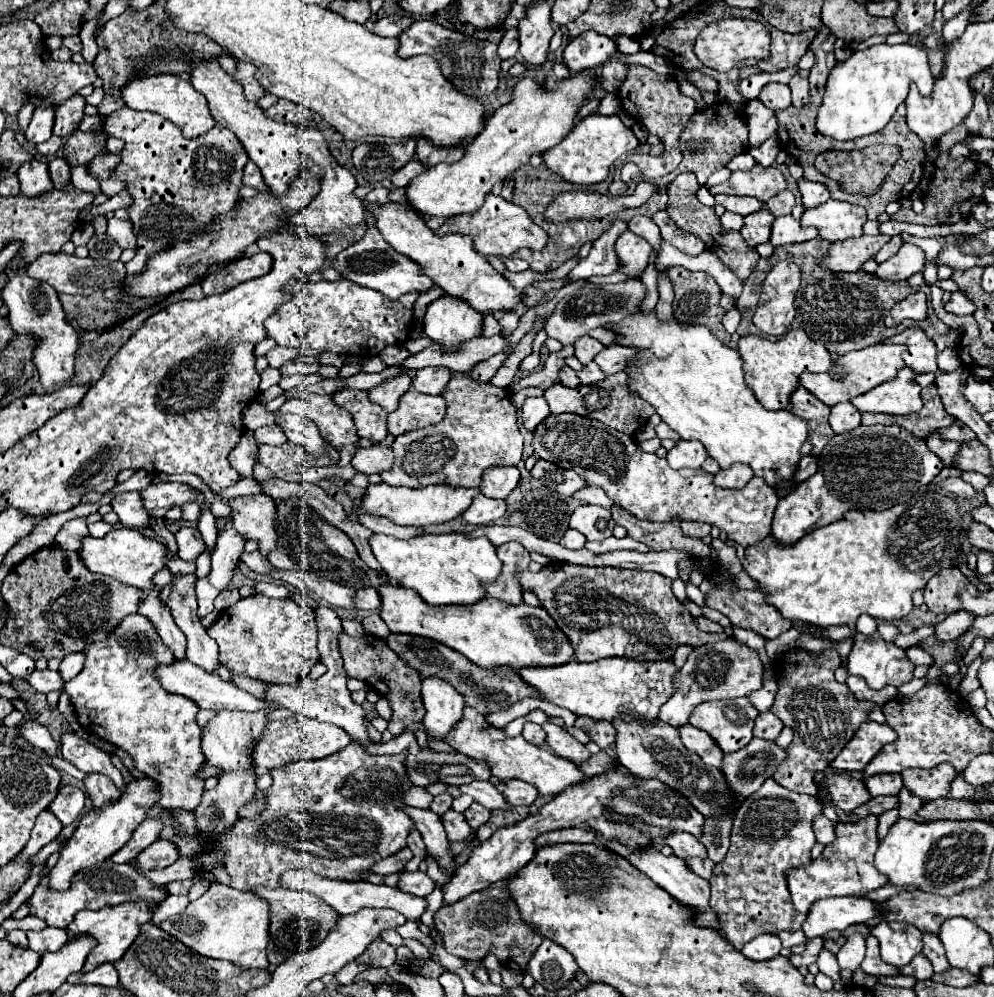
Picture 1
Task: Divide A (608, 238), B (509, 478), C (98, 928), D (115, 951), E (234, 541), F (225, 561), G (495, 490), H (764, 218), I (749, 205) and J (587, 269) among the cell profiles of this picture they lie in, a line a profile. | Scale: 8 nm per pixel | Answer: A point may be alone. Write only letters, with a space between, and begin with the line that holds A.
A J
B G
C D
E F
H
I

